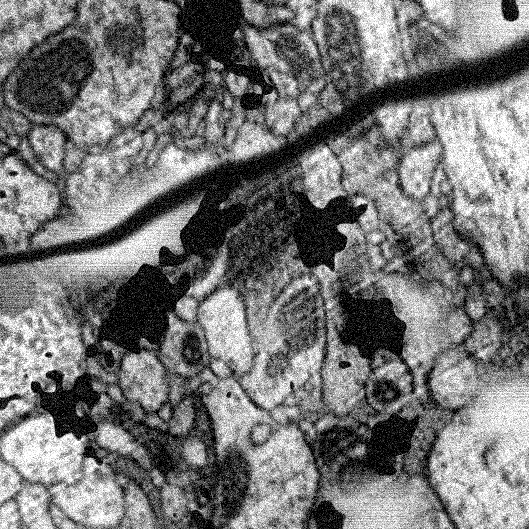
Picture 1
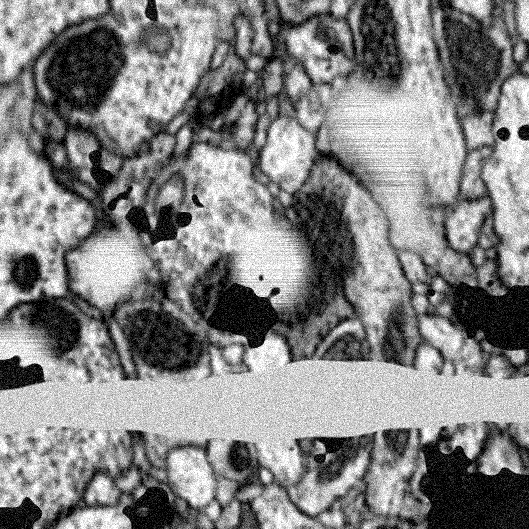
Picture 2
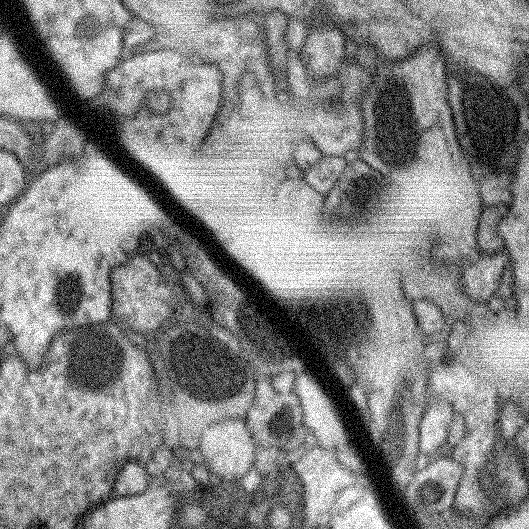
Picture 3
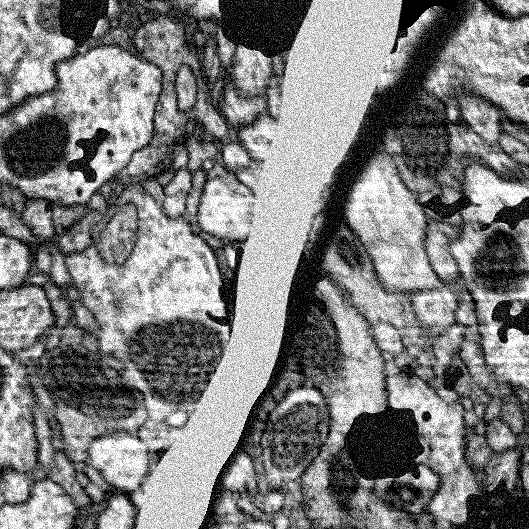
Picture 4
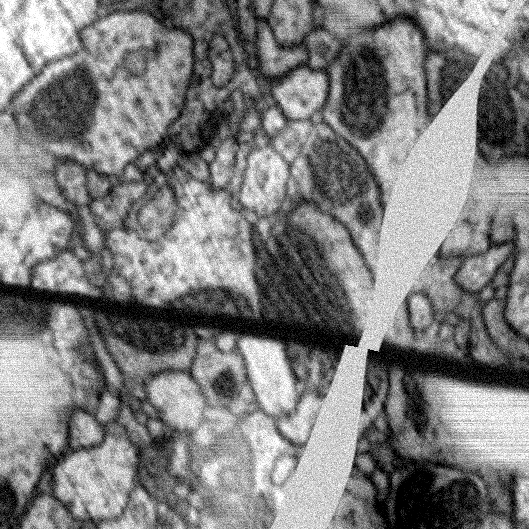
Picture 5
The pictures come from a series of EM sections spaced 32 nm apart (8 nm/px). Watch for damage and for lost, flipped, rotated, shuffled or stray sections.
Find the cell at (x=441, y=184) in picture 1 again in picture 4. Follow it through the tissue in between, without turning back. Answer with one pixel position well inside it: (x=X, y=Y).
(x=466, y=318)

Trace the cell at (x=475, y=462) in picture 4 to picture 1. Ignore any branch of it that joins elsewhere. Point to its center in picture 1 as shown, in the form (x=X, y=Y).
(x=459, y=325)

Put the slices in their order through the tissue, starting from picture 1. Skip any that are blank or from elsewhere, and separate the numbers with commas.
1, 2, 3, 5, 4

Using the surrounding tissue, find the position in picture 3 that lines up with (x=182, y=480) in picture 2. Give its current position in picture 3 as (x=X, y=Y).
(x=217, y=457)

